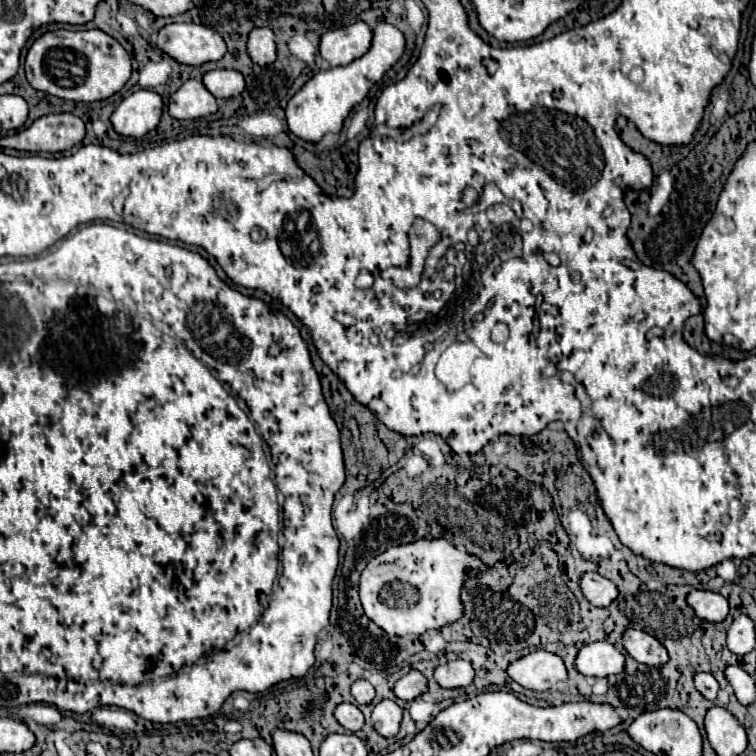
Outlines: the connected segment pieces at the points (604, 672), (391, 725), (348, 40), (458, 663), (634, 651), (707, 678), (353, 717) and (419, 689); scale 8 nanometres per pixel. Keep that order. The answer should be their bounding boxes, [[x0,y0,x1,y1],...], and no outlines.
[[574,642,624,676],[372,700,402,738],[320,22,372,66],[434,660,474,688],[622,628,668,666],[694,672,718,700],[334,702,364,732],[394,670,428,700]]

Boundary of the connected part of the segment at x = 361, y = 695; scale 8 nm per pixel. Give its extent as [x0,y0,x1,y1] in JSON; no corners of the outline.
[350,678,374,704]

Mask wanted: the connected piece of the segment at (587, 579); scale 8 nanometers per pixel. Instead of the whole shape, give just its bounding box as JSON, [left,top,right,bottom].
[580,572,618,608]

